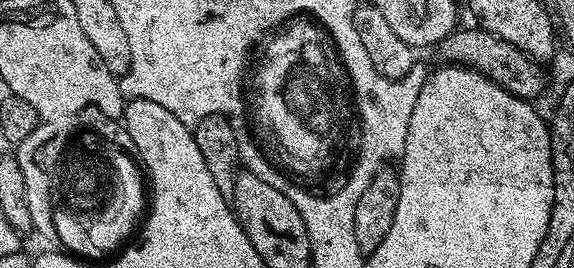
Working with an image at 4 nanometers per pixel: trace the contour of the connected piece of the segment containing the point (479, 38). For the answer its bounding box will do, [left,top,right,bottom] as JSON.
[437,28,544,102]

